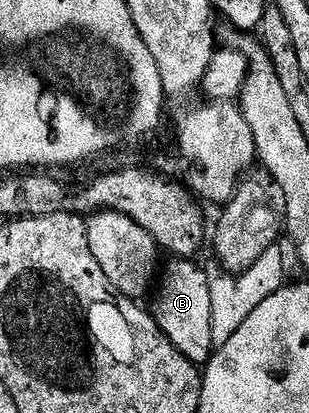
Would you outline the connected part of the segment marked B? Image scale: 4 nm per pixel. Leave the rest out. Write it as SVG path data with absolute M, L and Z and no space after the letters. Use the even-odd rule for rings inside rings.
M174 258L173 263L164 264L163 270L159 275L159 286L156 288L157 300L151 306L151 314L155 322L159 325L159 329L167 337L167 341L171 341L171 345L175 345L175 349L179 349L179 353L183 357L187 357L187 361L198 365L208 363L209 358L213 355L215 344L213 341L213 326L211 325L211 278L210 272L205 272L203 268L193 259Z

